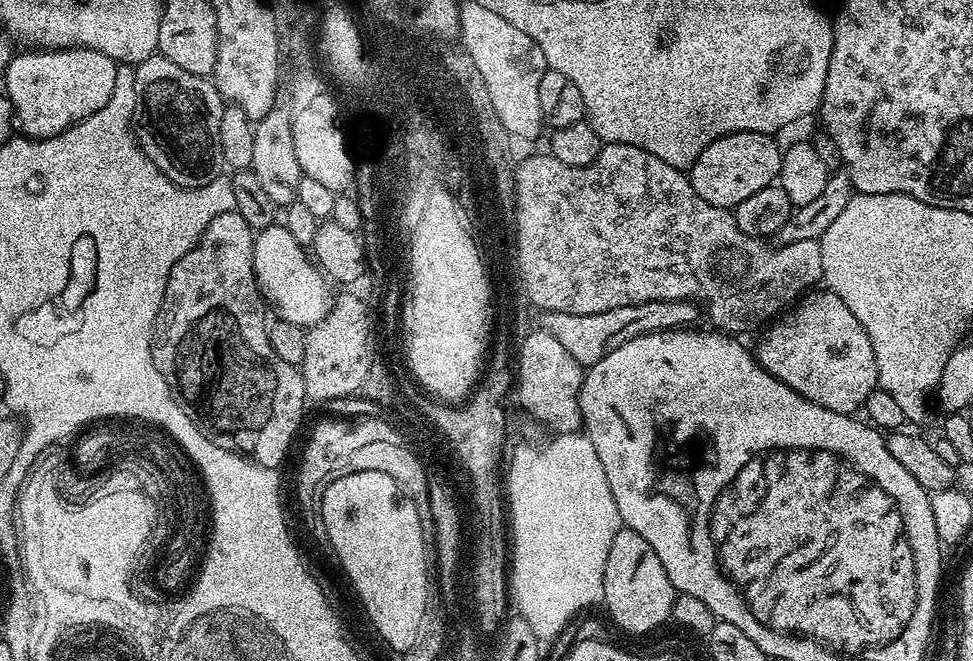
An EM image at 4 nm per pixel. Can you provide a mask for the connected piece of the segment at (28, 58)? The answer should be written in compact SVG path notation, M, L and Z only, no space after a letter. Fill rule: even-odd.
M58 48L55 50L24 50L24 53L13 55L8 64L6 74L2 78L4 84L3 91L8 100L12 103L15 123L25 132L25 137L39 142L51 136L62 136L67 128L74 127L75 124L82 123L86 118L90 118L114 94L116 85L116 61L98 50L89 48Z

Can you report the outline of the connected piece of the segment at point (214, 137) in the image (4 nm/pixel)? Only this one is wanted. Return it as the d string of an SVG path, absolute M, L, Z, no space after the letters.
M159 54L135 65L136 143L158 170L179 188L201 188L221 175L220 127L226 104L211 79L186 74Z

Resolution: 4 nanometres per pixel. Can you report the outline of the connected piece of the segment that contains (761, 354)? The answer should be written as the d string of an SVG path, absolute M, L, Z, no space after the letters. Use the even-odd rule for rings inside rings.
M809 291L771 325L773 328L754 348L754 355L767 372L786 382L802 398L850 416L863 409L866 398L878 387L874 346L862 330L862 322L850 314L838 294L816 291Z

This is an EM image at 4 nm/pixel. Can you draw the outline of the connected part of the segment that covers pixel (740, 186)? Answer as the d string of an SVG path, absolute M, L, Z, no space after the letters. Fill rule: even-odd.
M735 132L710 142L690 169L690 179L694 190L698 190L698 198L706 198L710 206L735 210L750 198L750 194L758 194L758 190L777 183L782 148L772 140L775 139L767 132Z

